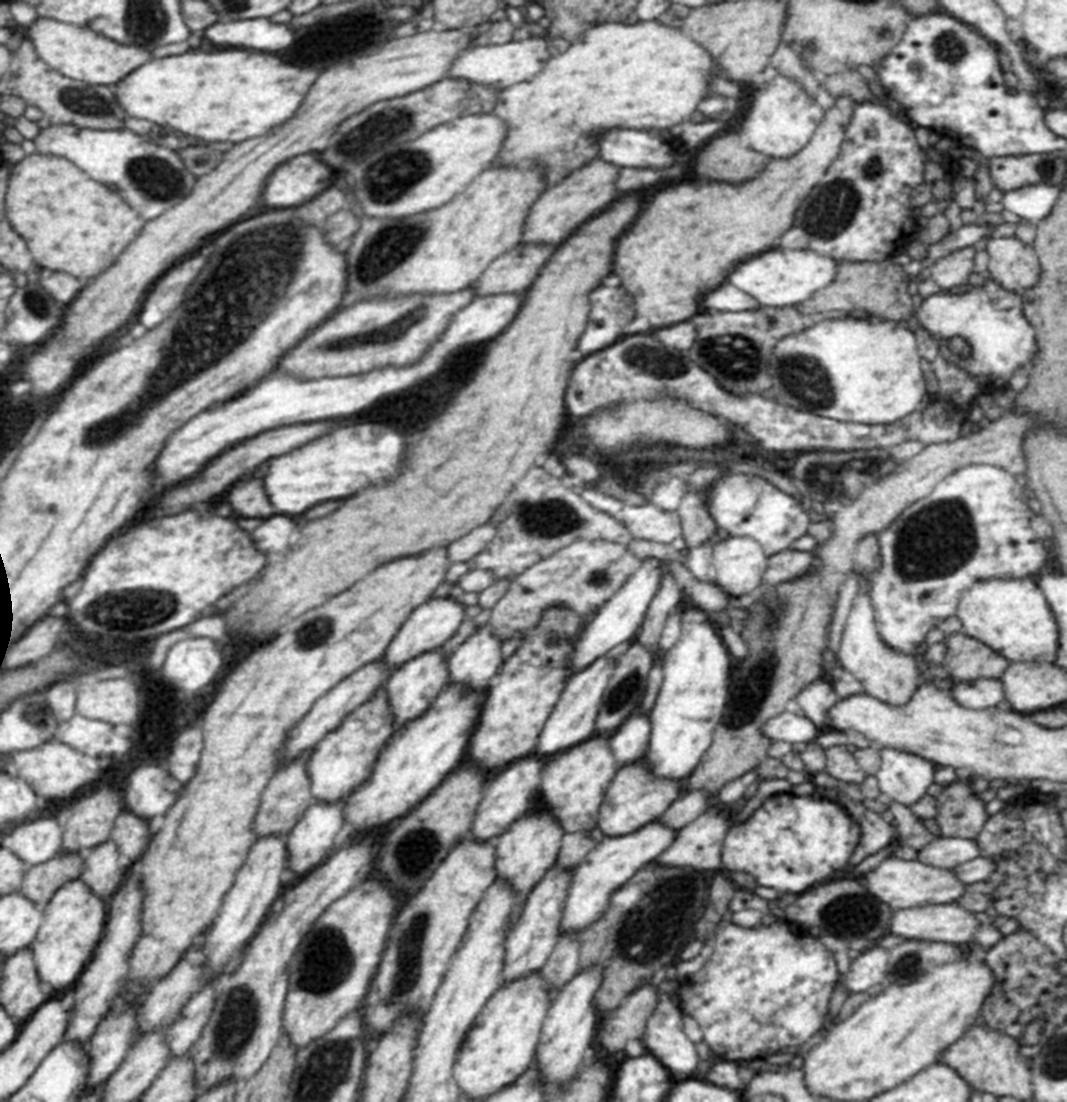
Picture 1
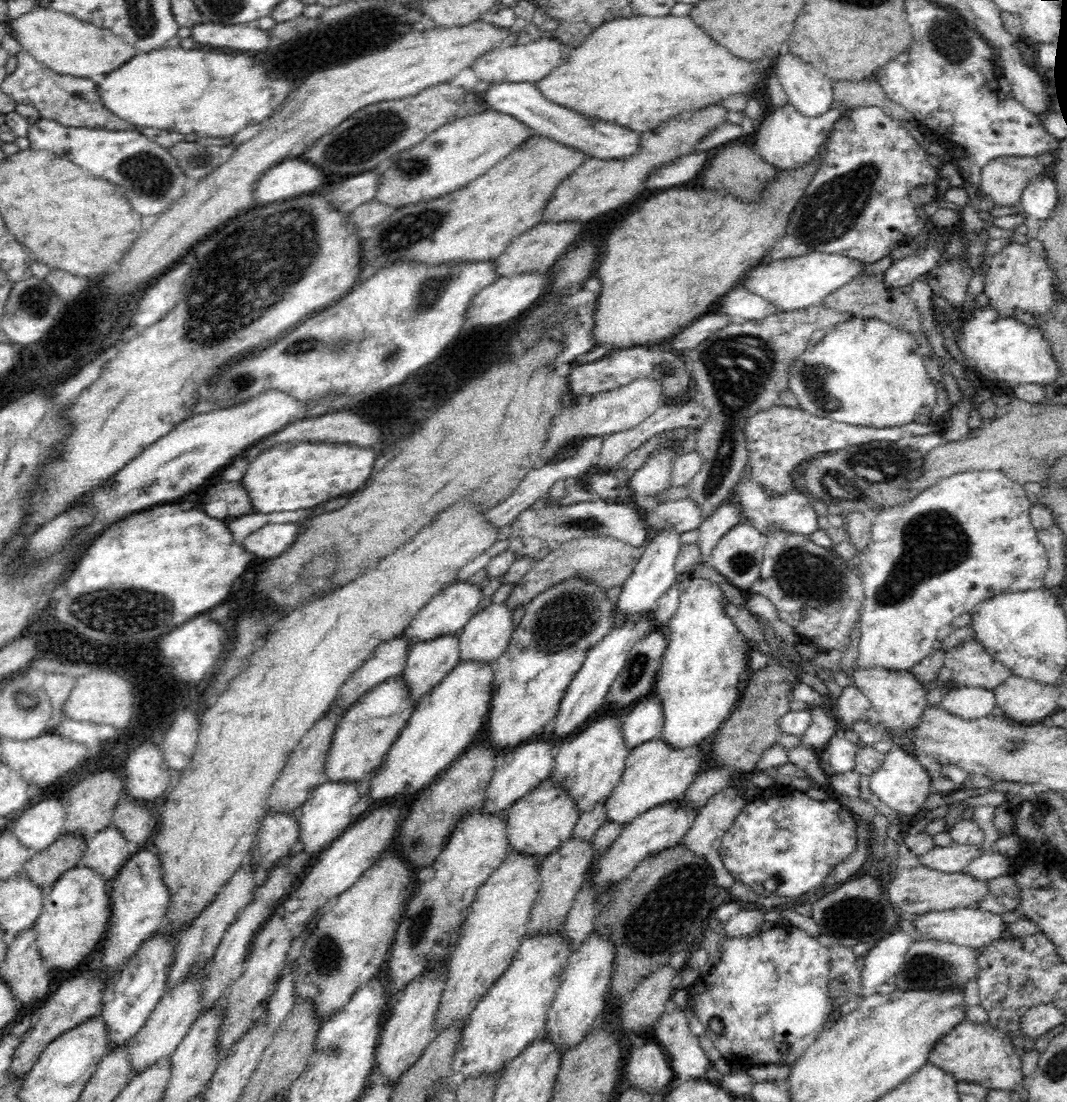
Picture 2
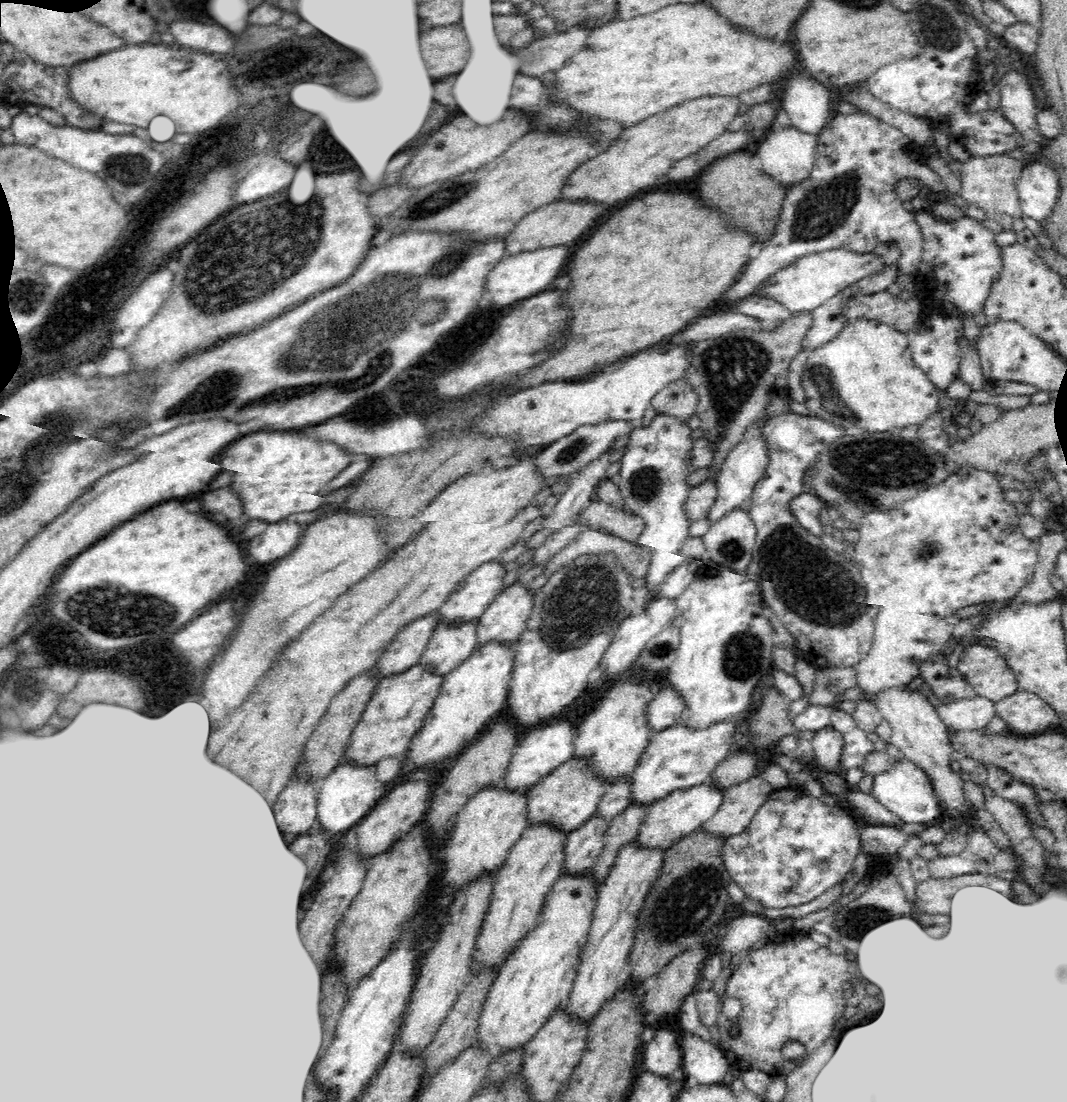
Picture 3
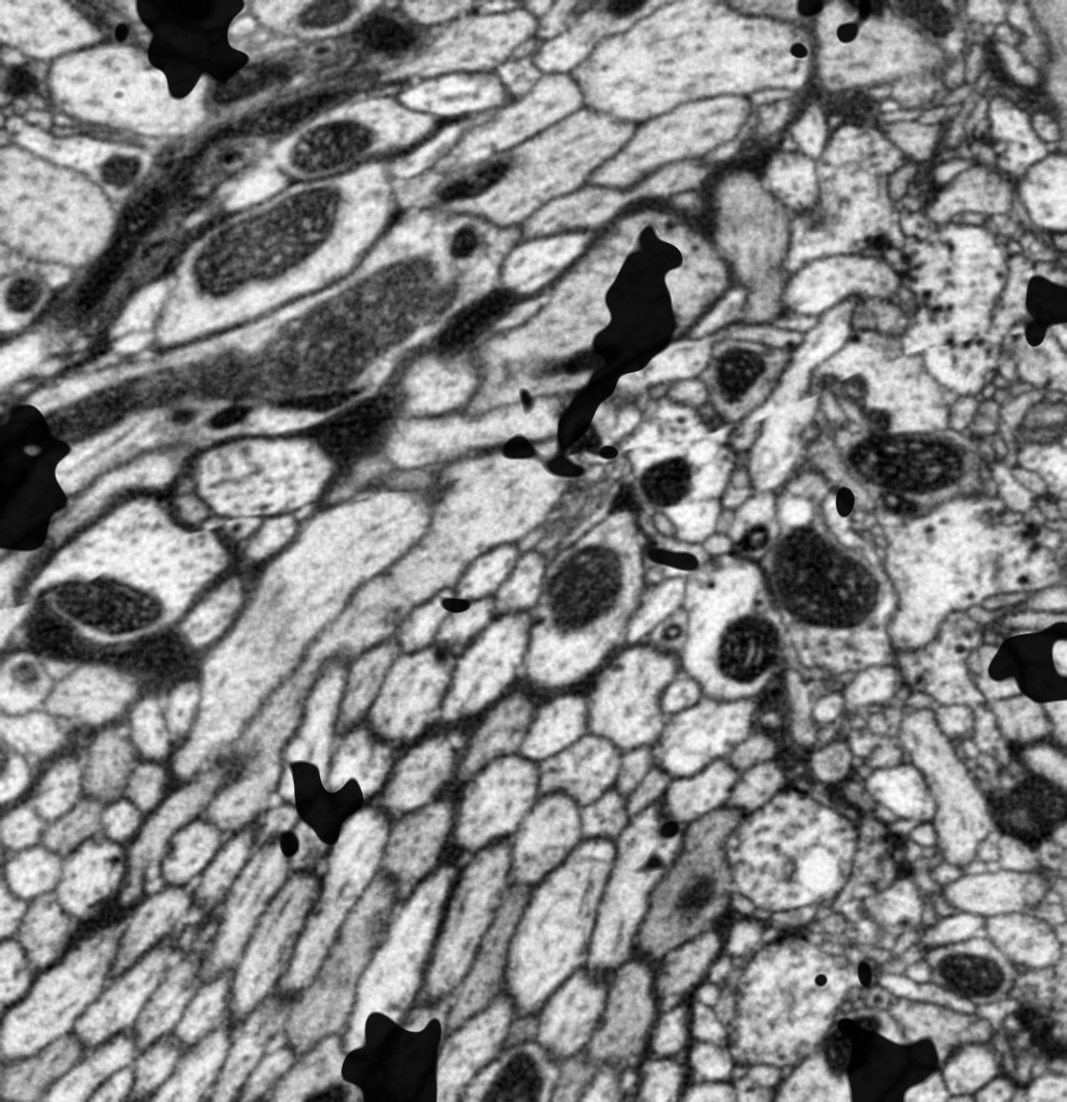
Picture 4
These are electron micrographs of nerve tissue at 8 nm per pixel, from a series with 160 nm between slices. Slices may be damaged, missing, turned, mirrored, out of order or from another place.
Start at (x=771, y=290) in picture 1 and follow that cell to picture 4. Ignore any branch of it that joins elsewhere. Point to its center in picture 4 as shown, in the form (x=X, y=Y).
(x=823, y=282)

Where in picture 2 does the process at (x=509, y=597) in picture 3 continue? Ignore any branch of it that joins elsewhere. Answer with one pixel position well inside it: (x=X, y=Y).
(x=487, y=637)

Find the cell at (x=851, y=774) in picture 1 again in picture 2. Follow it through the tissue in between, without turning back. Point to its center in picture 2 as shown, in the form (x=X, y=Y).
(x=840, y=757)

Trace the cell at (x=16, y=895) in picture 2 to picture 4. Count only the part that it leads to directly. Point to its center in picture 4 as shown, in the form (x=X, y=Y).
(x=34, y=872)

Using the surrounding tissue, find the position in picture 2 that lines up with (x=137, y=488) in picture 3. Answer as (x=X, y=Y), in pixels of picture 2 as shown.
(x=129, y=486)

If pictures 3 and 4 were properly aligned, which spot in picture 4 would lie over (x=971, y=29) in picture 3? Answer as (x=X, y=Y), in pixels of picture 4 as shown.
(x=969, y=33)

